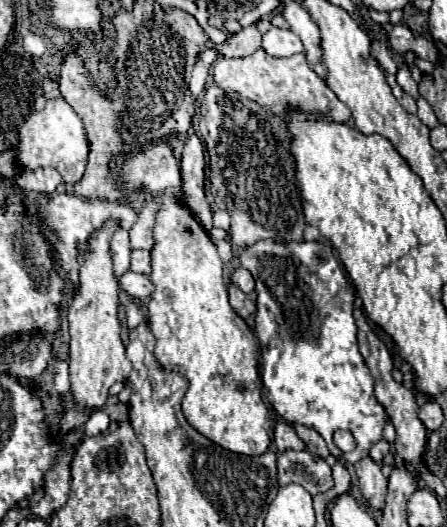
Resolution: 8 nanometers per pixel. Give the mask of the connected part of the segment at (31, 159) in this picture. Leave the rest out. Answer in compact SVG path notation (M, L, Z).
M64 98L46 100L40 112L34 112L18 130L18 166L26 170L56 168L64 184L76 184L86 168L88 140L80 116L64 102Z

